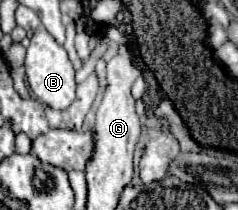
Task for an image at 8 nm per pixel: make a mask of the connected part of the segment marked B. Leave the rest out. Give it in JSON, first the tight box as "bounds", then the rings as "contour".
{"bounds":[25,28,75,110],"contour":[[[39,28],[31,36],[31,44],[27,48],[27,58],[25,58],[25,70],[31,92],[39,102],[63,110],[75,100],[75,68],[67,56],[67,50],[61,44],[57,44],[55,38],[45,28]]]}

